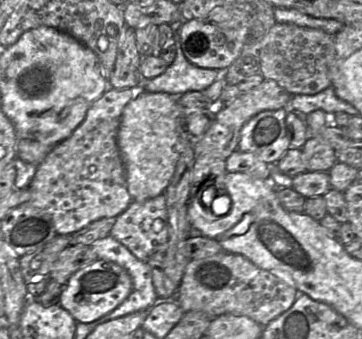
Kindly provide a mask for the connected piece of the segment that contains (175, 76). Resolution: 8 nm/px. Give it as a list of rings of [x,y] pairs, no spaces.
[[[177,26],[173,29],[176,50],[174,61],[161,75],[152,79],[143,79],[140,87],[146,92],[163,92],[172,96],[207,89],[215,81],[217,70],[201,68],[190,63],[183,54]]]

